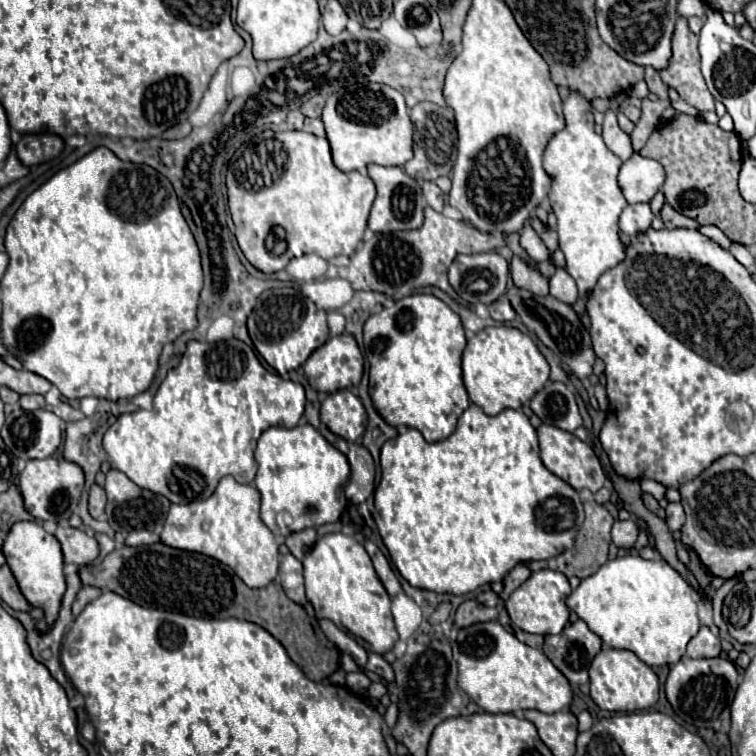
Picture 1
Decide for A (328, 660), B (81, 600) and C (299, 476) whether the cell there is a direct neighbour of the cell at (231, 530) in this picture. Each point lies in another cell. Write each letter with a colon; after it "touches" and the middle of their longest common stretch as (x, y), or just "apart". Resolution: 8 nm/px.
A: touches (217, 561)
B: apart
C: touches (259, 510)

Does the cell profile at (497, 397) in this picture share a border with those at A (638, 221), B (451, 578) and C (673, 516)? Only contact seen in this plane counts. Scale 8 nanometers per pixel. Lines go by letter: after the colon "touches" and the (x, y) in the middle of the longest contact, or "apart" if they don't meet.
A: apart
B: touches (493, 415)
C: apart

